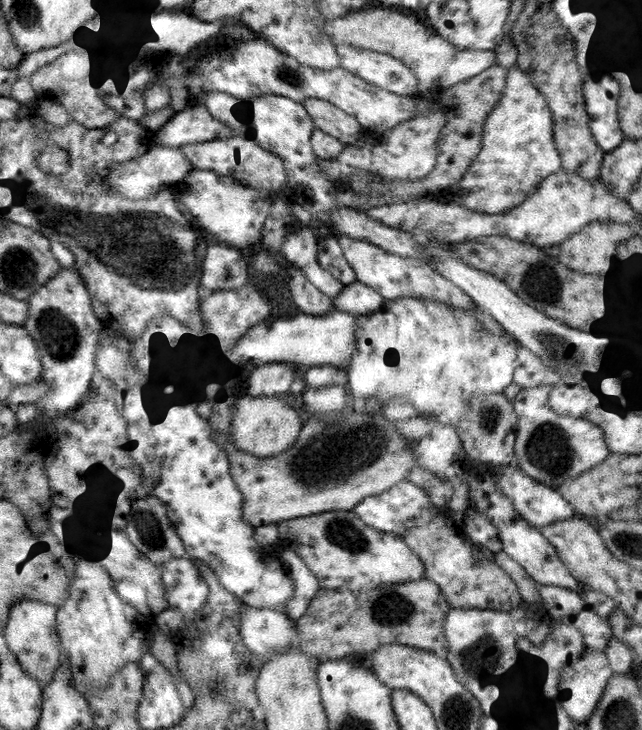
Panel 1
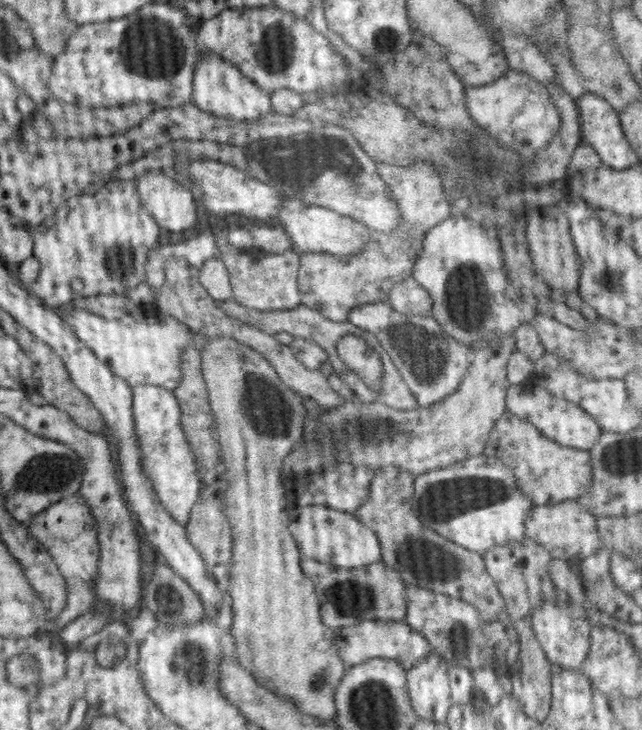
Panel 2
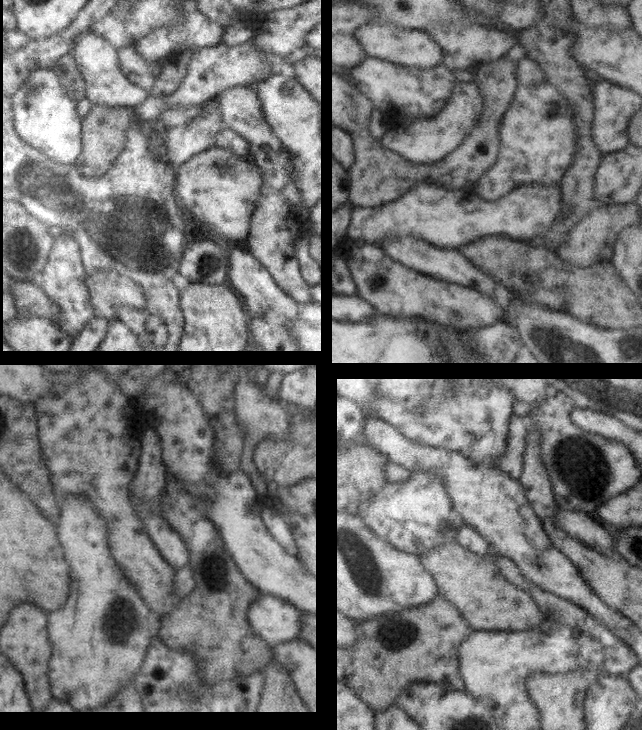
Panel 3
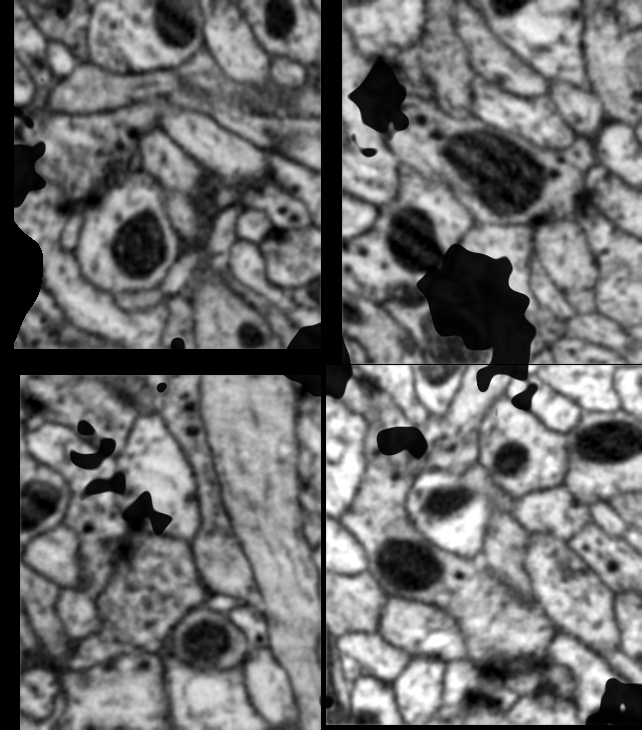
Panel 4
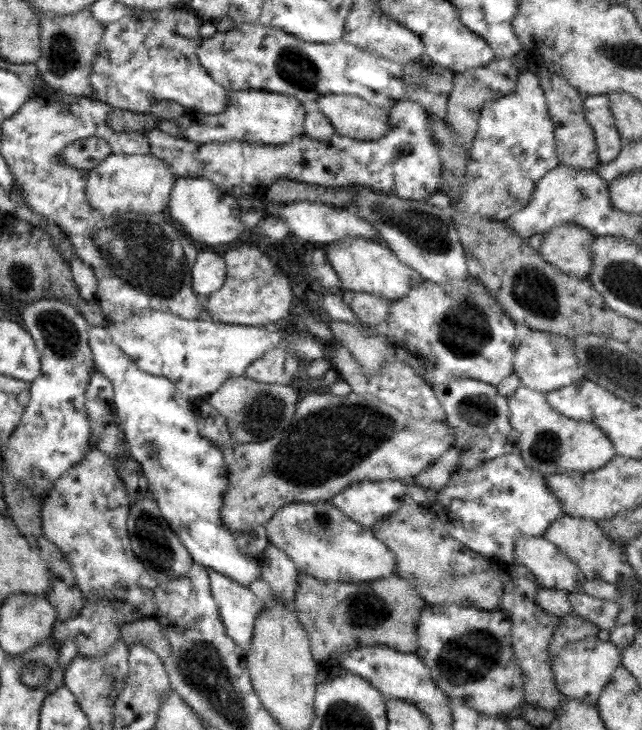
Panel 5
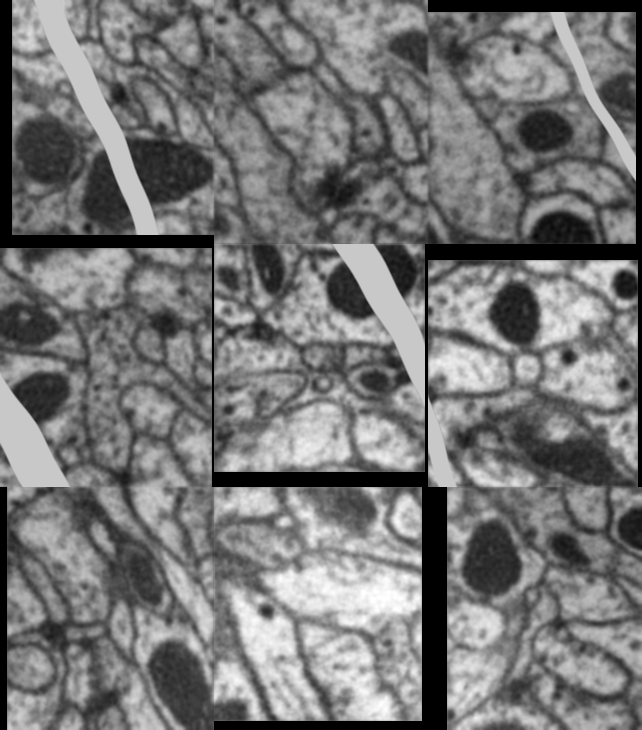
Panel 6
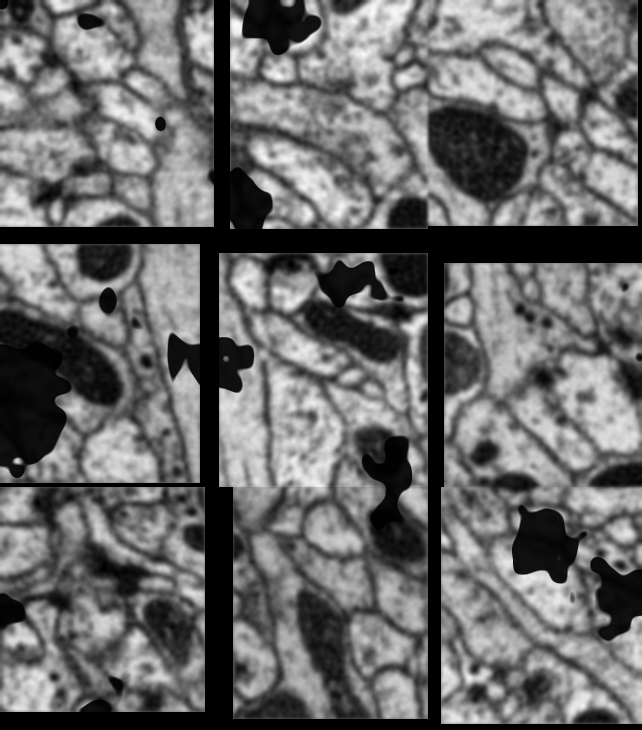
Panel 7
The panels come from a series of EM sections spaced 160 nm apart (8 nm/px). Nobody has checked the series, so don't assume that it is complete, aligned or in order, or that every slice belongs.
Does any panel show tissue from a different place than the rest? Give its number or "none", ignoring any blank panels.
none

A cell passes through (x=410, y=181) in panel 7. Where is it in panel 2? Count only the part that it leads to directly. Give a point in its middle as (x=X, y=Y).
(x=331, y=284)

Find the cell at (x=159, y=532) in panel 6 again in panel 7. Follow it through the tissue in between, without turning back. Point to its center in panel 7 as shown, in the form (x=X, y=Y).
(x=120, y=465)

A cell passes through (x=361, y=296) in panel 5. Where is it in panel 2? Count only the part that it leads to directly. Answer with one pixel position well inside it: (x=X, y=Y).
(x=409, y=297)

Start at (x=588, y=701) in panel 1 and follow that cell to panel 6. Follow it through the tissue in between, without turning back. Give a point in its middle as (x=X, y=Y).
(x=150, y=411)

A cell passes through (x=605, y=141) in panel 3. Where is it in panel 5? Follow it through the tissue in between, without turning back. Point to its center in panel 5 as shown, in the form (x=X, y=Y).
(x=596, y=109)

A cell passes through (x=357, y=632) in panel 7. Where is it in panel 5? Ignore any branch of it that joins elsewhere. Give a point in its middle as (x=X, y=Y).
(x=403, y=676)

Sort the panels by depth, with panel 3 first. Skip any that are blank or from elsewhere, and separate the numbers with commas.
3, 1, 5, 6, 2, 4, 7

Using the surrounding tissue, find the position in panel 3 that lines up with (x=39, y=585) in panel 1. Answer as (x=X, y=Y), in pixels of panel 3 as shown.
(x=33, y=573)

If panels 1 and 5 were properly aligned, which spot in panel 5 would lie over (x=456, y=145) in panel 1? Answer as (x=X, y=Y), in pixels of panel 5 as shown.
(x=460, y=135)

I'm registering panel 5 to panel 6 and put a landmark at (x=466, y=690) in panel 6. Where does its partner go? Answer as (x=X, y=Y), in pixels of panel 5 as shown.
(x=432, y=447)

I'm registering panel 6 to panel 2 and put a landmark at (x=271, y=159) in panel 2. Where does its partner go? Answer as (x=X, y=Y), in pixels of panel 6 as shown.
(x=497, y=422)

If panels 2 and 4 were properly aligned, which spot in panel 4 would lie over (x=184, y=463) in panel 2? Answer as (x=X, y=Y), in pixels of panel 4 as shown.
(x=185, y=479)

